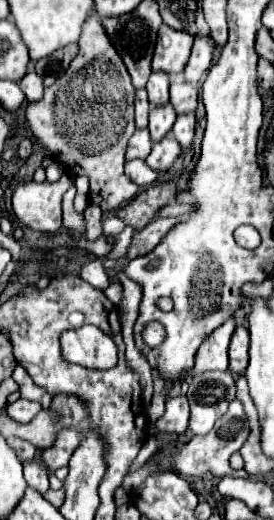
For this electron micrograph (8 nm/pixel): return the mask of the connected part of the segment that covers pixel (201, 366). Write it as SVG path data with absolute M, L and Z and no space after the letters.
M228 319L224 325L220 325L220 329L214 329L214 333L208 335L208 339L200 345L196 353L194 367L184 377L186 381L190 381L198 373L228 369L228 343L234 333L234 327L236 327L234 319Z

